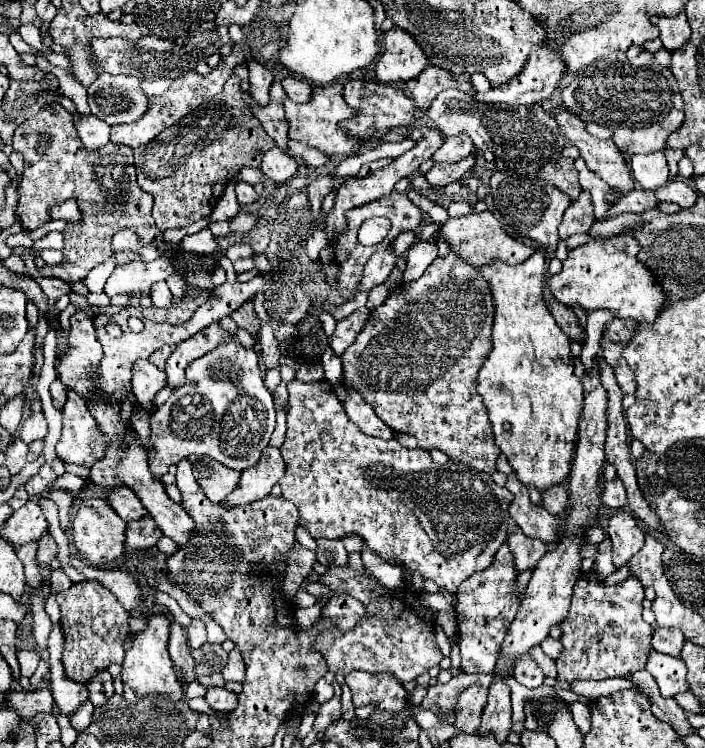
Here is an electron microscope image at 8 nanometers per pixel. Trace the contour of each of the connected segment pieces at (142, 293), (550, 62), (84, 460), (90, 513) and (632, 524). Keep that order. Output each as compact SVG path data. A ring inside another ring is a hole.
M158 257L152 263L132 261L128 265L118 265L116 271L106 281L104 293L108 297L114 295L130 295L136 299L150 297L150 287L156 281L164 281L174 273L174 263L166 257Z
M538 47L526 61L526 67L518 77L510 79L502 87L490 89L488 93L474 93L476 101L484 103L510 103L510 105L532 105L550 97L564 77L564 61L558 53Z
M68 391L68 401L62 409L62 437L56 453L64 463L92 467L106 453L106 439L98 431L98 421L90 415L82 395Z
M106 499L82 501L82 505L74 517L74 523L72 523L74 545L80 551L80 555L92 565L104 565L122 555L124 531L126 531L126 521L118 519L118 515L114 515L114 509L110 507L110 503L106 503Z
M616 511L608 521L608 537L612 539L614 565L622 567L644 545L644 531L636 525L636 519L626 511Z

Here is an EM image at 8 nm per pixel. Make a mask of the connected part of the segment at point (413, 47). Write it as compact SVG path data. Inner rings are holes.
M392 27L384 33L382 43L384 51L376 63L376 77L382 83L410 81L426 69L428 57L408 31Z

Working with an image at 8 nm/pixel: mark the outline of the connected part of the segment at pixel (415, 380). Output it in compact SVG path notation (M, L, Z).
M454 253L436 259L424 275L412 283L398 285L388 299L376 307L356 341L342 355L342 379L334 387L340 401L346 401L350 389L358 391L376 415L396 433L410 433L422 449L440 449L452 461L470 465L488 475L496 473L496 459L502 451L494 443L490 419L482 397L476 393L476 377L482 361L490 353L490 331L494 319L494 303L488 283L476 267L462 263Z

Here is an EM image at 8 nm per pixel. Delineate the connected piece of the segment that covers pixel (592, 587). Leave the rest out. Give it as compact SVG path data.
M592 570L580 577L574 585L572 605L566 619L560 623L564 635L564 651L556 659L558 681L570 683L574 679L608 679L608 677L626 677L632 671L638 671L646 665L652 627L642 621L642 601L644 587L640 579L628 579L604 586Z

